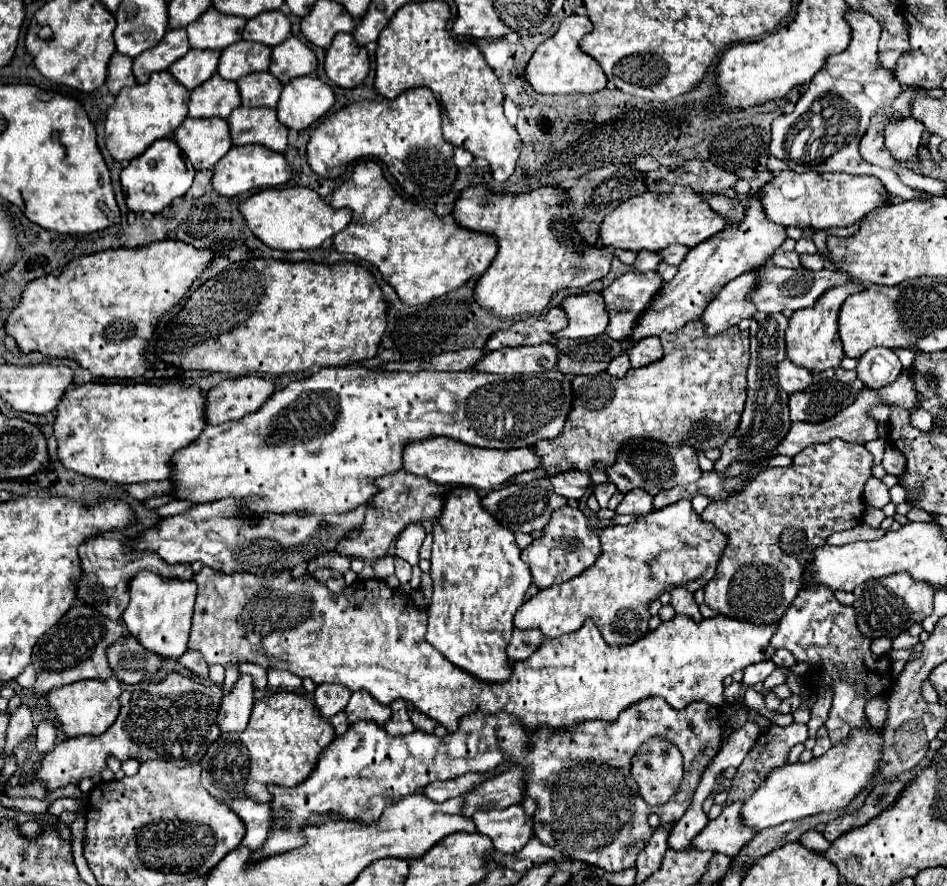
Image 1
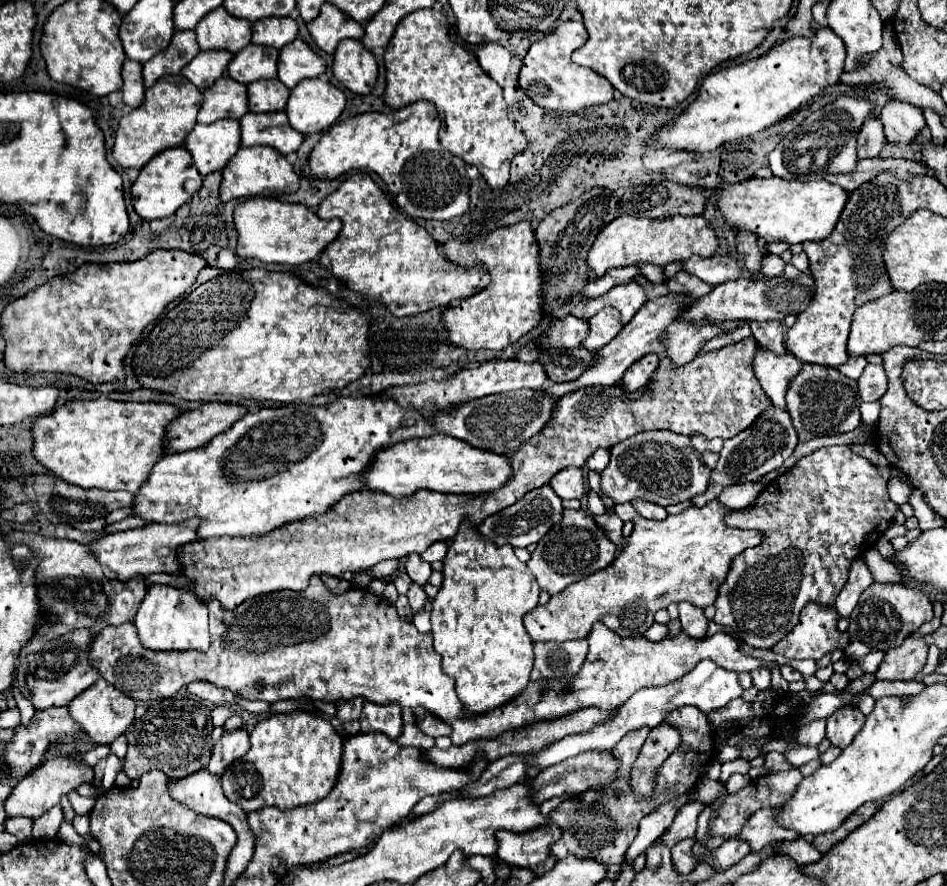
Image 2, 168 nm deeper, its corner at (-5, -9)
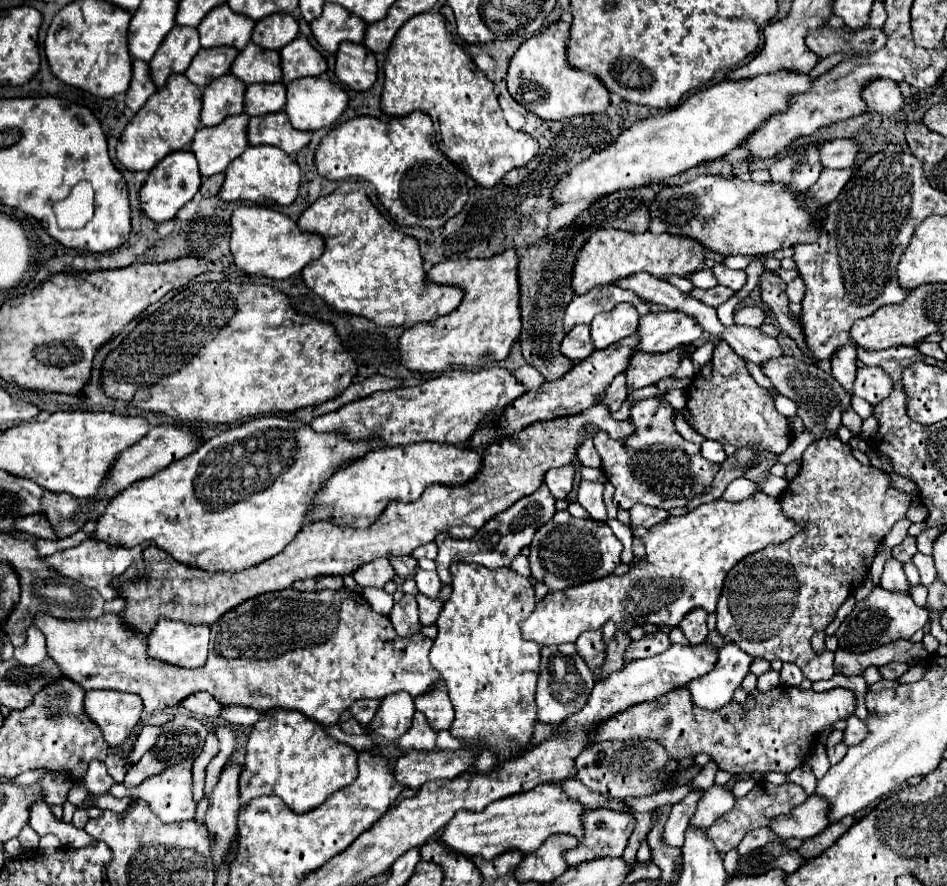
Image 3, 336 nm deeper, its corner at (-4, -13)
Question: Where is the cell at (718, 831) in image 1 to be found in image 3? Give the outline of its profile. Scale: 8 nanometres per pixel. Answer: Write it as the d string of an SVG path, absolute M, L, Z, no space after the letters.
M809 796L801 806L793 808L787 816L779 816L779 820L773 820L771 826L769 826L781 840L787 840L791 836L795 838L813 838L817 836L819 832L823 832L827 828L827 800L823 800L823 796Z

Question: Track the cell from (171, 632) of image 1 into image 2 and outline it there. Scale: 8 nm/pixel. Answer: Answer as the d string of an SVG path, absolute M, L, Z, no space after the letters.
M152 584L148 588L146 598L142 600L138 614L134 618L134 626L138 628L138 638L148 650L208 650L210 634L208 634L208 608L206 602L200 600L194 592Z

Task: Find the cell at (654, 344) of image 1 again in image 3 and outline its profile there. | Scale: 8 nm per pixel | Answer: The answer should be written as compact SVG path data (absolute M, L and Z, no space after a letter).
M619 374L615 376L615 380L607 386L607 390L603 392L603 396L597 398L597 402L601 404L607 404L609 412L617 412L621 408L621 404L625 402L627 398L627 386L625 386L625 376Z

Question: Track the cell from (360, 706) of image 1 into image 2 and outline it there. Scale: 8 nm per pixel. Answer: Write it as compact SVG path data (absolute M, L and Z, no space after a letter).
M366 702L360 716L360 726L362 732L382 732L390 740L396 740L402 732L402 710L396 704L380 706Z

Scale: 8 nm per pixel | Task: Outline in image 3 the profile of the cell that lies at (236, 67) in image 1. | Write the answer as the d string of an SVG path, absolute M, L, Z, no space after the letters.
M249 42L245 50L231 64L231 72L245 84L255 82L281 82L281 60L279 52L259 48Z

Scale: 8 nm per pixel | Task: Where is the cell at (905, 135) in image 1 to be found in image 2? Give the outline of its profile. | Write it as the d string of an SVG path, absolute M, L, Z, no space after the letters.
M896 100L884 104L880 120L884 124L886 140L896 146L912 144L914 138L920 134L920 130L926 126L924 114L918 108Z

